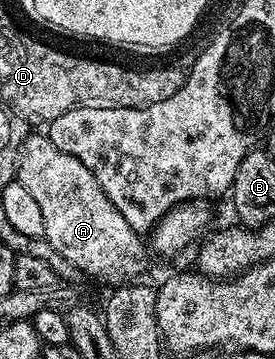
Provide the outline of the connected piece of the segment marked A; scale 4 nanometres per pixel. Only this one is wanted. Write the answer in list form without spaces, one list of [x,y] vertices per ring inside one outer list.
[[[27,133],[18,155],[16,180],[39,204],[44,218],[45,237],[56,252],[73,264],[83,275],[91,274],[117,288],[143,277],[148,246],[143,235],[120,216],[116,204],[104,196],[96,176],[68,152],[60,152],[45,134]]]

